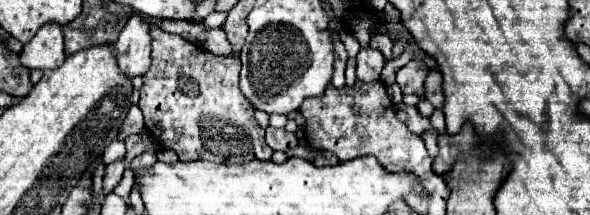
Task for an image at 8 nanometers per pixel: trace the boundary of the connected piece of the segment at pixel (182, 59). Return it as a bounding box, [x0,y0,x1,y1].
[138,23,272,163]

